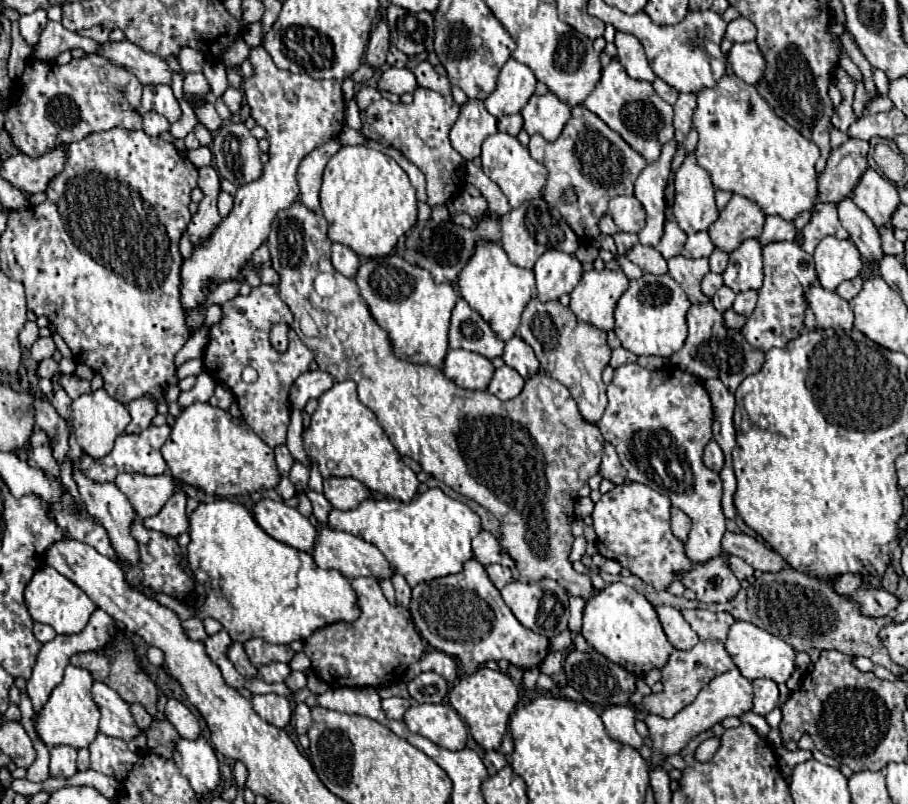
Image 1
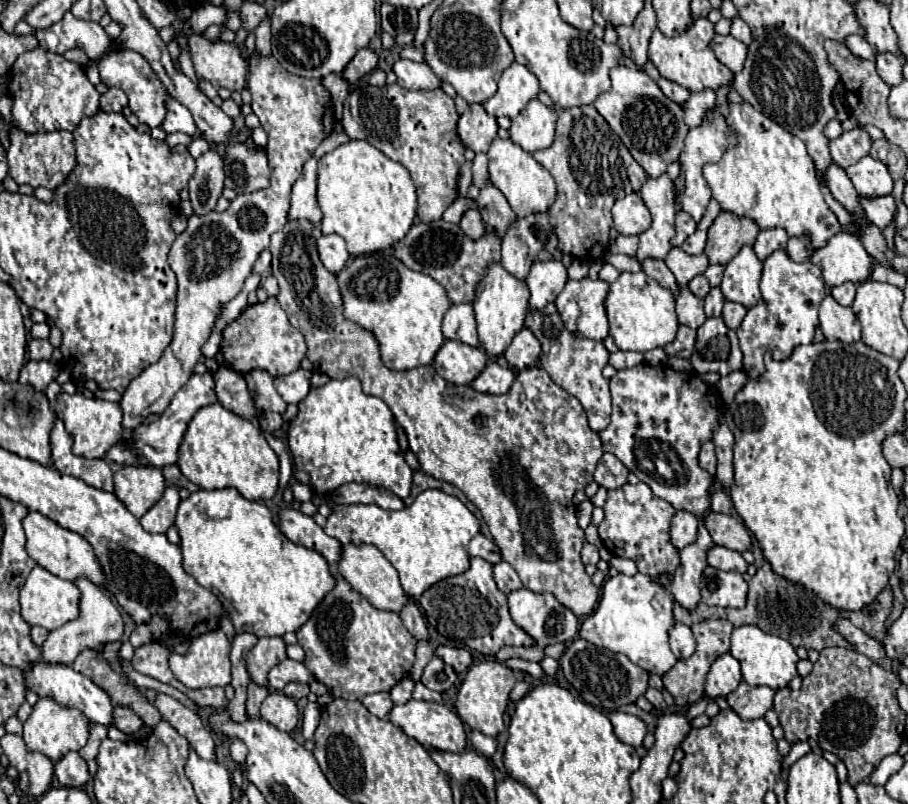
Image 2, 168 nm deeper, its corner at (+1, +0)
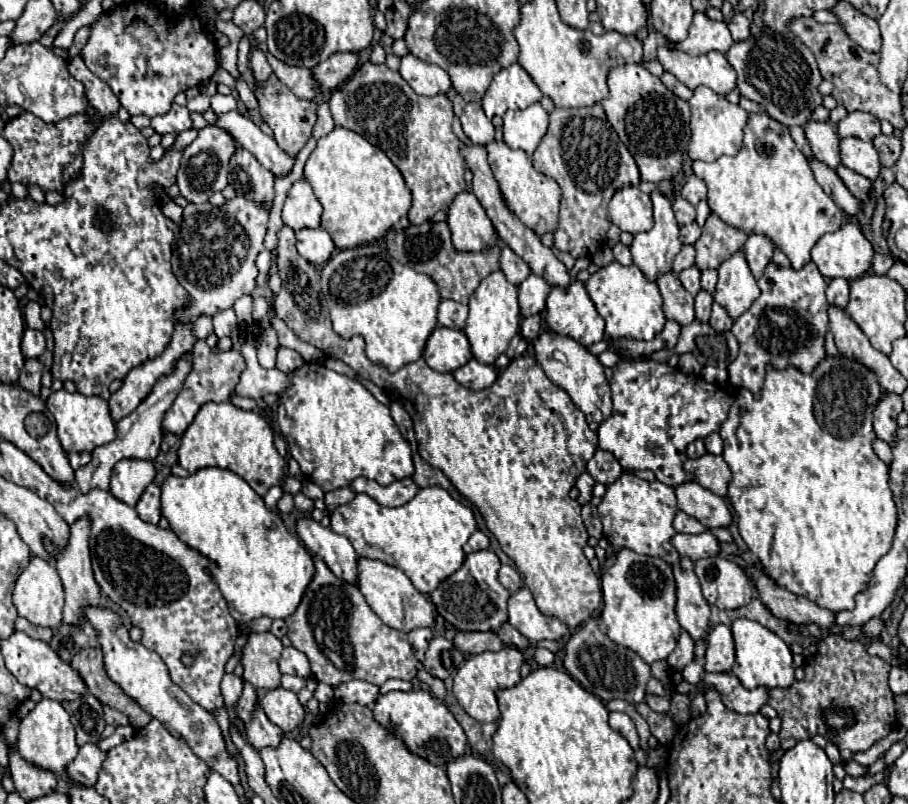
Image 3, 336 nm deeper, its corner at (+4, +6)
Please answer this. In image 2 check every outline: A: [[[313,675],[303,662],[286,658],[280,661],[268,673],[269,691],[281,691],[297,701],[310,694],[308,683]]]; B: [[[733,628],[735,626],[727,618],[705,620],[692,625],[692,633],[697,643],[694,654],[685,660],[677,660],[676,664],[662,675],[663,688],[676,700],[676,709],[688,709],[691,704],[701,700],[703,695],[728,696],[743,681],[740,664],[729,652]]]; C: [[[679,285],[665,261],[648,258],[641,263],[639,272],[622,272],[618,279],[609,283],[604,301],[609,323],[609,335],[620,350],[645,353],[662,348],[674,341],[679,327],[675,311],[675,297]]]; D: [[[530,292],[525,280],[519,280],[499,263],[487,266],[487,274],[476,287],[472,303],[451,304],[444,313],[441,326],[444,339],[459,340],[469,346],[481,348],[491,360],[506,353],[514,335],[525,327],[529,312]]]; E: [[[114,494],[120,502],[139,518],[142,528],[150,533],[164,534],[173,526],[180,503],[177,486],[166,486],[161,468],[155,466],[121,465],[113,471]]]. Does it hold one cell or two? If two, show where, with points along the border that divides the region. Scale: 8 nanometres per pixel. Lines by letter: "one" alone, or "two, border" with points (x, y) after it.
A: two, border (307, 684), (290, 681), (281, 691)
B: two, border (728, 651), (722, 653), (709, 666), (704, 679), (705, 694)
C: two, border (641, 270), (665, 287), (674, 297)
D: two, border (472, 303), (477, 337), (481, 346)
E: two, border (167, 486), (161, 493), (161, 496), (139, 519)

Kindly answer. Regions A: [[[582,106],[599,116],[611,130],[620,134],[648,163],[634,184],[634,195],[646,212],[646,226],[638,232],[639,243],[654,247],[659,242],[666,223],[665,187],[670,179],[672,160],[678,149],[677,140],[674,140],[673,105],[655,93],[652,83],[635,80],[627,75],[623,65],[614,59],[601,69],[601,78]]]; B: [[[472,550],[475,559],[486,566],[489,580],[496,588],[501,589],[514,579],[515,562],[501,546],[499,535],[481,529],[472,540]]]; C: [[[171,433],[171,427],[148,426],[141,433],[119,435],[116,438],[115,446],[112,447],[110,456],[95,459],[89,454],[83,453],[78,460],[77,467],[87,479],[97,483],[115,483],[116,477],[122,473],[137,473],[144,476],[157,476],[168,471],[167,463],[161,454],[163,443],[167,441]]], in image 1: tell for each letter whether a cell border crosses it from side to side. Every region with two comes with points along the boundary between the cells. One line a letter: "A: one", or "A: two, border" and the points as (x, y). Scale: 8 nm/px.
A: two, border (673, 139), (667, 141), (660, 148), (658, 157), (648, 163)
B: two, border (486, 567), (491, 563), (498, 563), (513, 570)
C: one

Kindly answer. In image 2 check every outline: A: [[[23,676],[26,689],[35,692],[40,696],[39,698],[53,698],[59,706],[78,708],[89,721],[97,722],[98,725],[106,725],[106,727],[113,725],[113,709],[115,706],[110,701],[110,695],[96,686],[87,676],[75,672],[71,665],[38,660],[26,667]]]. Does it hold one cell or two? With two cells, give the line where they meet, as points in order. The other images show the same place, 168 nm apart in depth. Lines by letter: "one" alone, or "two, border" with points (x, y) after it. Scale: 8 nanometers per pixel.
A: one

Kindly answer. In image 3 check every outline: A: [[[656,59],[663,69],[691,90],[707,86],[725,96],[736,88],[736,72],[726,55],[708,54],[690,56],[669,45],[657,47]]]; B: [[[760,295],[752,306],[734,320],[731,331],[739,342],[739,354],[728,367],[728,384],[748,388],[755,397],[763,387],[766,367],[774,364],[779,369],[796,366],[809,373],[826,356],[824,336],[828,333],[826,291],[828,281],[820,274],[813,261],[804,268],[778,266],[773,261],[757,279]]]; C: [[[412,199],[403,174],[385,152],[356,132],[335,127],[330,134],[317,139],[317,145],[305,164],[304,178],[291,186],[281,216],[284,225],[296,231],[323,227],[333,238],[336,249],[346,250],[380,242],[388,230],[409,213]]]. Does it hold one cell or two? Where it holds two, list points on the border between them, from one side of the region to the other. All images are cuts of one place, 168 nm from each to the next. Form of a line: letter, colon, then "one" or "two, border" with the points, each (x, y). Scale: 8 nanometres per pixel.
A: one
B: one
C: two, border (304, 176), (322, 208), (320, 226)

